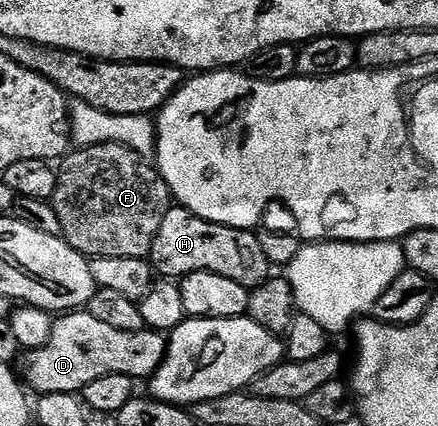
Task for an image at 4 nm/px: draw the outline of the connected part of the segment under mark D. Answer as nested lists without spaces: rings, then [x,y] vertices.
[[[87,309],[70,311],[54,322],[51,341],[47,341],[47,345],[24,352],[23,383],[30,392],[37,391],[38,396],[43,396],[51,393],[77,395],[84,392],[91,381],[111,373],[123,373],[134,381],[145,381],[159,369],[166,342],[166,336],[160,331],[114,329],[112,325],[91,317]]]

